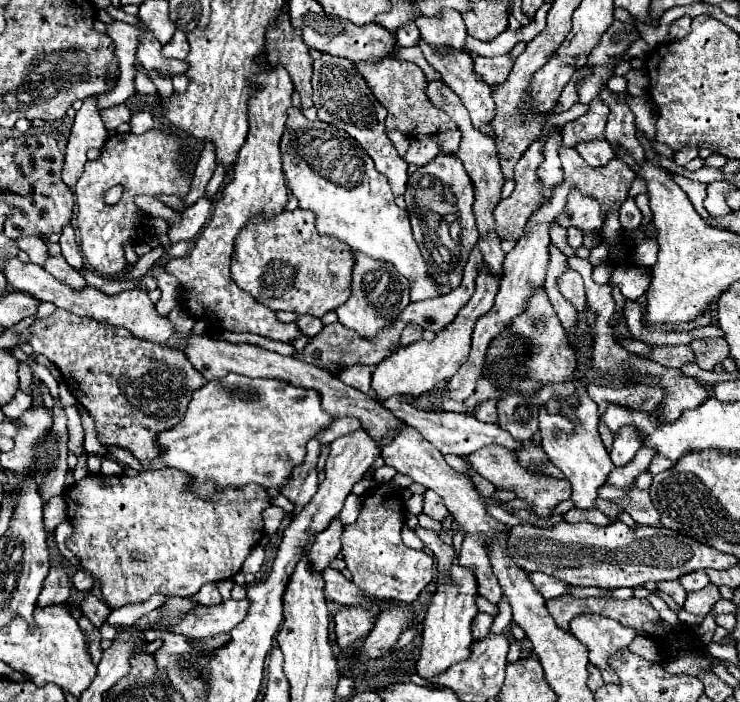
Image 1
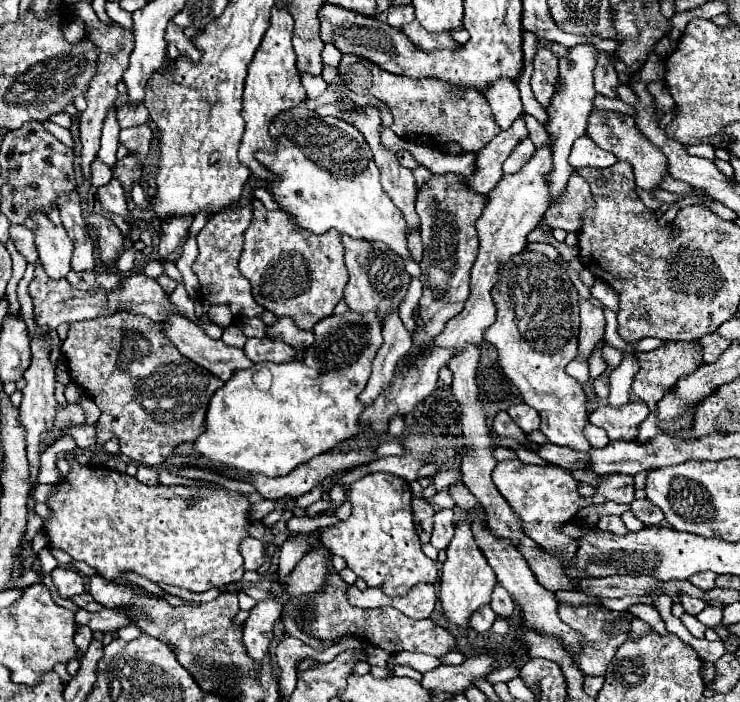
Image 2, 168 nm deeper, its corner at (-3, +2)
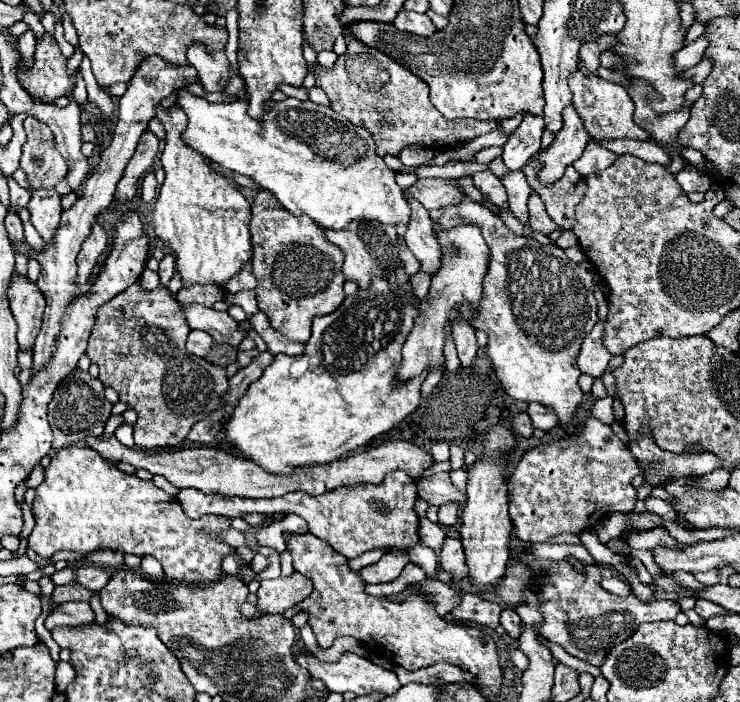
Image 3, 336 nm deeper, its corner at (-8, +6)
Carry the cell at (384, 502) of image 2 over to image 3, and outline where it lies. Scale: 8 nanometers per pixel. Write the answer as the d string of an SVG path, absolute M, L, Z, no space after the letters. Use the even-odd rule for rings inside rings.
M390 472L382 484L356 484L356 486L344 486L336 488L322 496L310 496L306 492L290 492L280 498L224 498L220 494L204 494L196 488L184 488L178 492L176 500L180 500L180 506L184 508L184 514L188 518L200 518L206 514L216 516L242 516L246 512L258 512L258 514L298 514L308 522L308 530L318 536L320 540L326 540L332 544L332 548L346 558L356 558L364 554L366 550L382 548L382 550L410 550L418 544L418 516L414 512L416 502L416 482L406 472Z

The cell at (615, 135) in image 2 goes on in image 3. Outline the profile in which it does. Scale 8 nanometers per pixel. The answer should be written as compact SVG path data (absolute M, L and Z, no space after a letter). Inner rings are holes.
M576 70L570 78L568 84L574 92L574 108L582 116L588 132L592 138L598 140L616 140L616 138L636 138L636 140L646 140L648 132L636 126L632 114L634 114L634 102L628 96L624 86L612 84L608 80L602 80L598 74L584 74Z

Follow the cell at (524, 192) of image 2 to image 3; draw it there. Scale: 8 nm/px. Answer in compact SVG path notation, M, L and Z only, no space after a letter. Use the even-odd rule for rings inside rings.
M572 104L570 108L564 108L562 116L564 116L564 126L554 136L552 146L546 152L538 152L536 156L536 160L544 164L544 168L538 174L542 184L552 184L560 180L566 166L576 162L590 142L590 134L584 128L584 122L580 120L580 114L574 110Z

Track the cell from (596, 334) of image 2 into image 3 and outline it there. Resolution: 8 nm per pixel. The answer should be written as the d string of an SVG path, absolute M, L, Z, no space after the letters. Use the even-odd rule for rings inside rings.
M598 322L584 340L582 352L578 356L578 368L592 378L602 378L612 358L612 354L602 344L602 332L604 332L604 324Z

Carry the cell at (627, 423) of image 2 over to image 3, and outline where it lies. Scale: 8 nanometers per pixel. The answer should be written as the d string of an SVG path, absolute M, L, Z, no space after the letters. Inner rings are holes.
M642 432L642 438L636 442L630 442L630 452L636 458L636 462L642 468L644 484L638 488L638 498L646 500L656 486L664 486L666 482L678 480L682 476L692 474L708 474L710 470L716 470L720 464L720 458L714 454L672 454L662 452L652 440L648 432Z

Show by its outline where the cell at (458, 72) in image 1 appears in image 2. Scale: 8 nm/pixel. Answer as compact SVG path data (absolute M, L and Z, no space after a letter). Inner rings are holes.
M417 20L411 24L405 24L403 34L423 52L437 52L437 50L457 50L459 44L449 34L431 34L427 32Z

